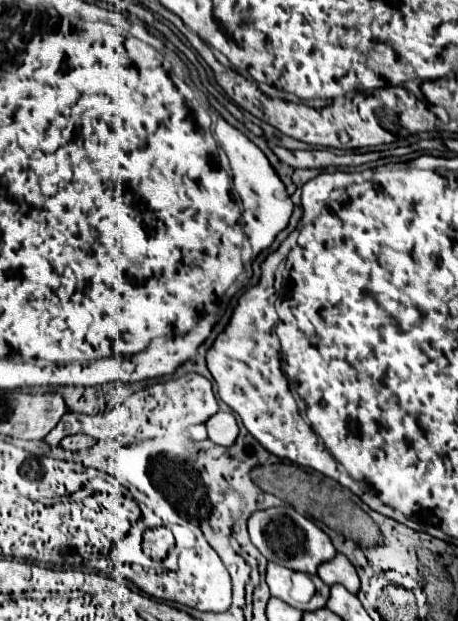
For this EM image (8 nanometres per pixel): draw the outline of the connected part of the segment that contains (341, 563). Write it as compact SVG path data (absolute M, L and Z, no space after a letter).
M337 554L333 560L321 564L317 576L327 586L343 584L351 594L357 594L359 592L359 586L361 586L359 576L357 576L357 570L355 570L355 566L349 562L349 558L345 554Z

